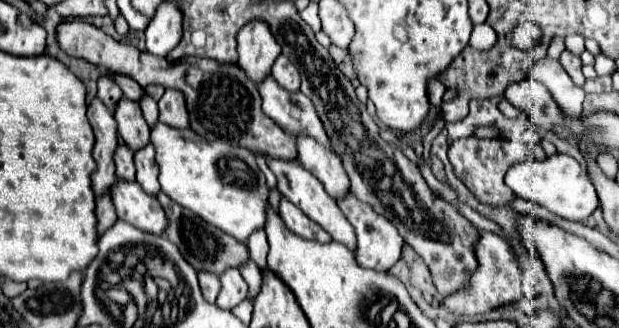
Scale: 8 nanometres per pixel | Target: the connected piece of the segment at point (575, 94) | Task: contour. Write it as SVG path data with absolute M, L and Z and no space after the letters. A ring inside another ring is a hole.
M544 56L530 68L526 74L528 80L538 80L548 88L548 92L554 96L554 102L558 104L560 112L568 118L582 116L582 102L584 102L584 90L578 88L568 72L560 66L558 60Z

